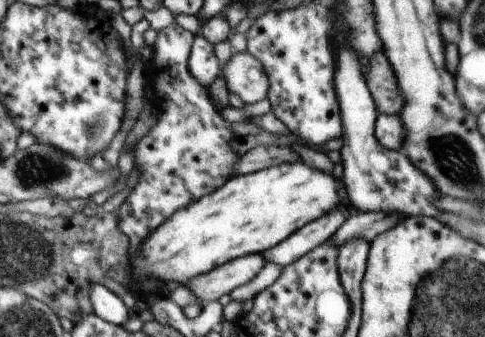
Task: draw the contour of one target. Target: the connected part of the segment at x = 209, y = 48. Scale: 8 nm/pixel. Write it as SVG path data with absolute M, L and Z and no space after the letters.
M200 33L194 36L189 58L189 71L202 86L209 87L220 74L220 63L214 55L214 45Z

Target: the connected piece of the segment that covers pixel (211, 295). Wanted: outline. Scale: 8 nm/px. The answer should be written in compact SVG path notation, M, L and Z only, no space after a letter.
M263 253L246 255L231 260L206 275L197 276L184 286L190 288L205 305L218 301L224 294L230 294L240 285L250 282L262 272L266 263L267 258Z

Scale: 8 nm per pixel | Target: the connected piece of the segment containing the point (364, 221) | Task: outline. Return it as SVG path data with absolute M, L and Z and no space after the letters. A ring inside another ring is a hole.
M382 212L357 213L347 218L327 242L338 249L352 239L364 239L371 243L376 236L396 226L402 218L404 217L395 213L392 215Z

